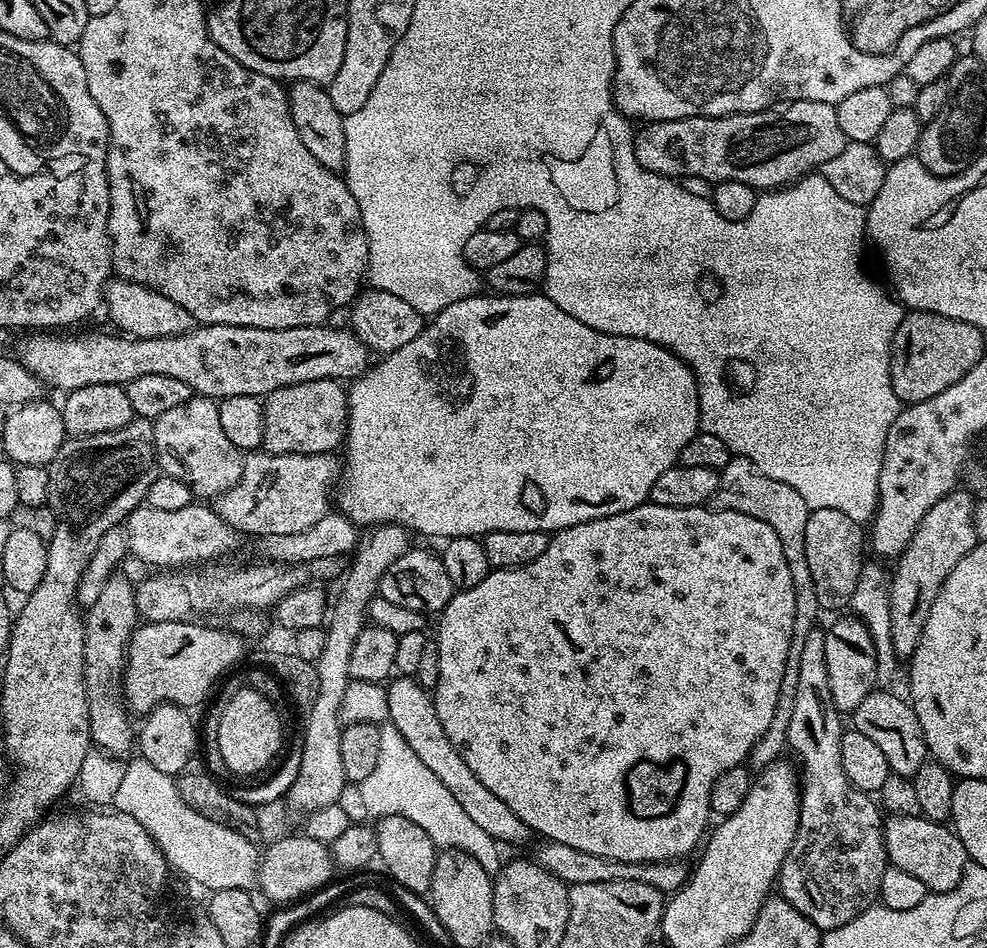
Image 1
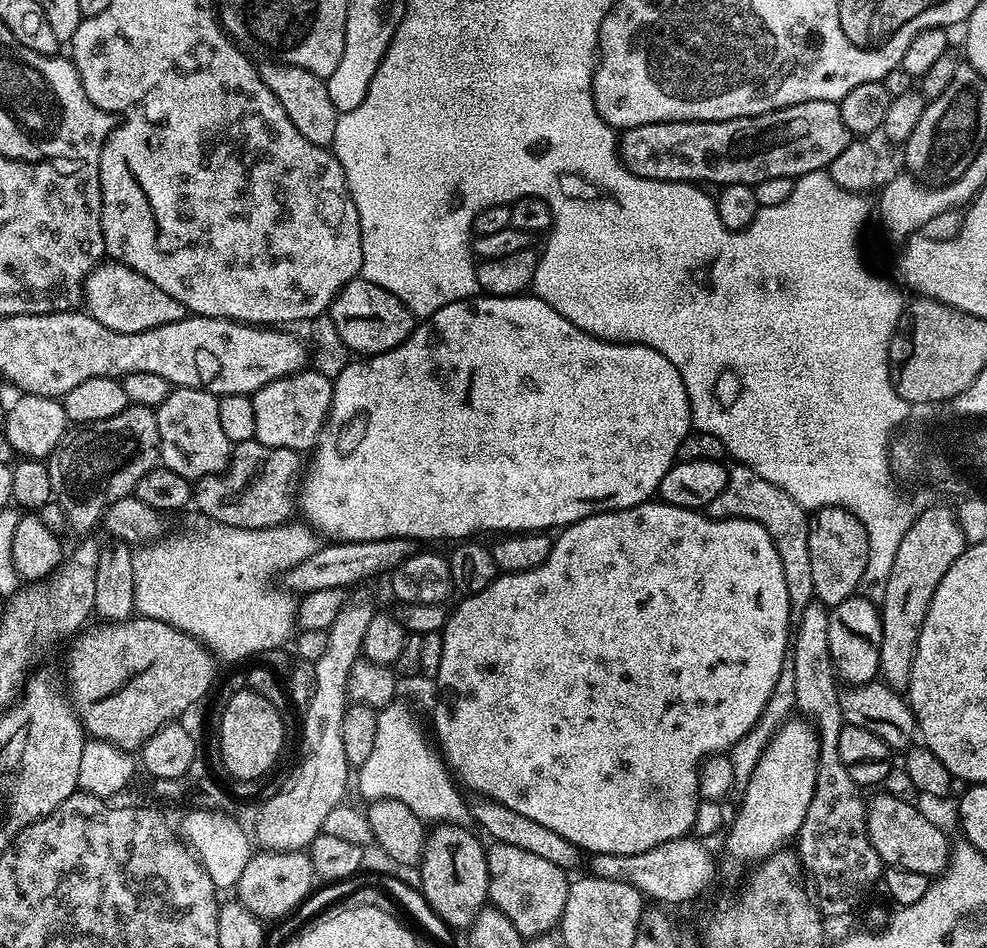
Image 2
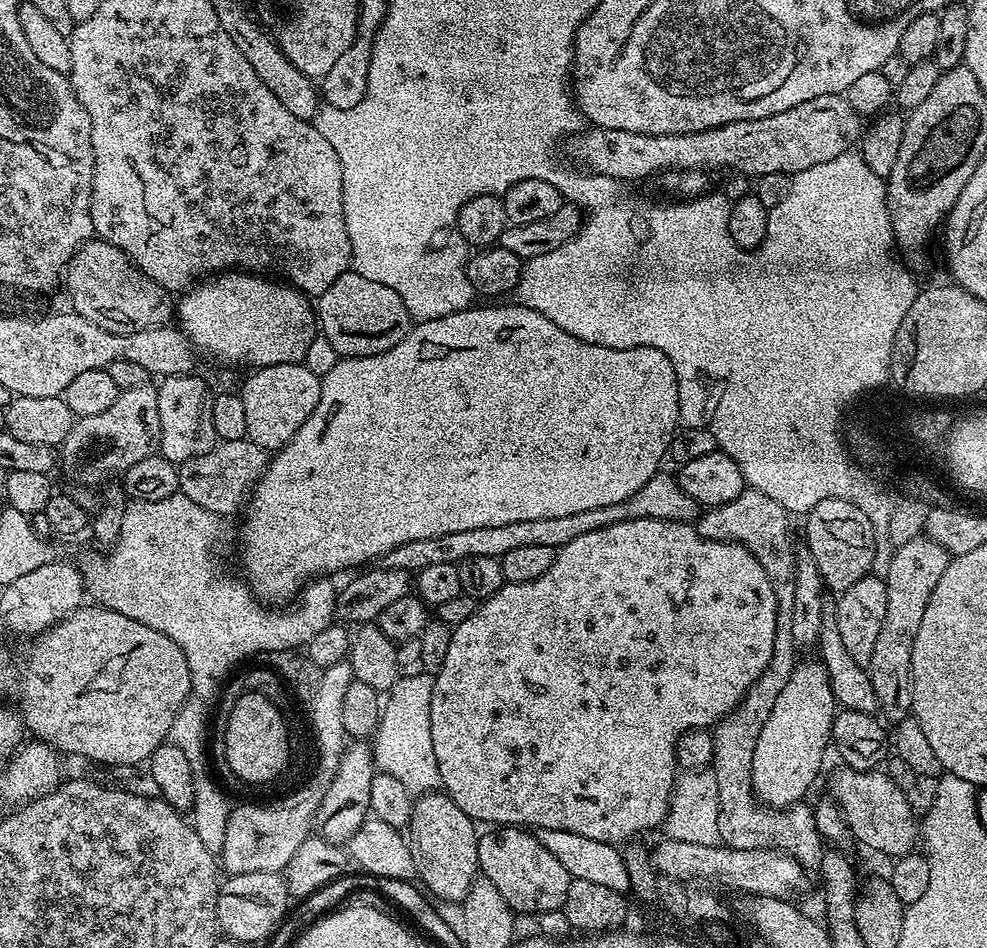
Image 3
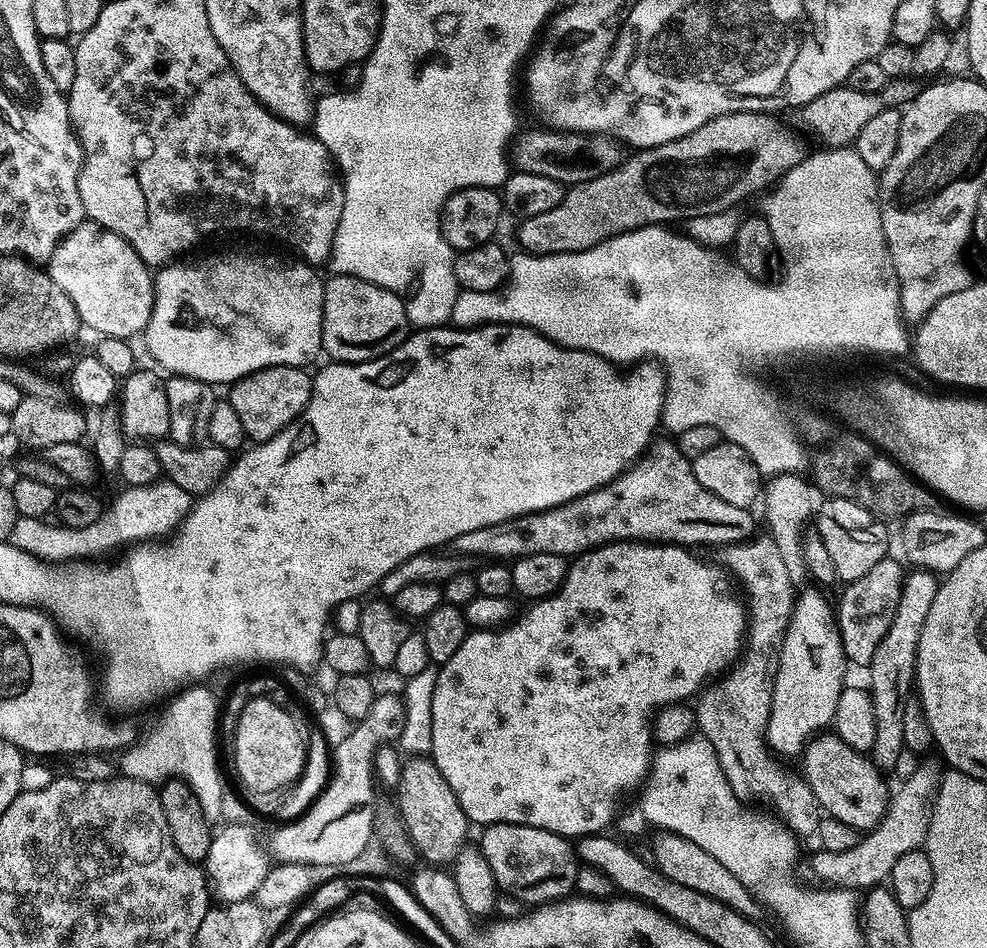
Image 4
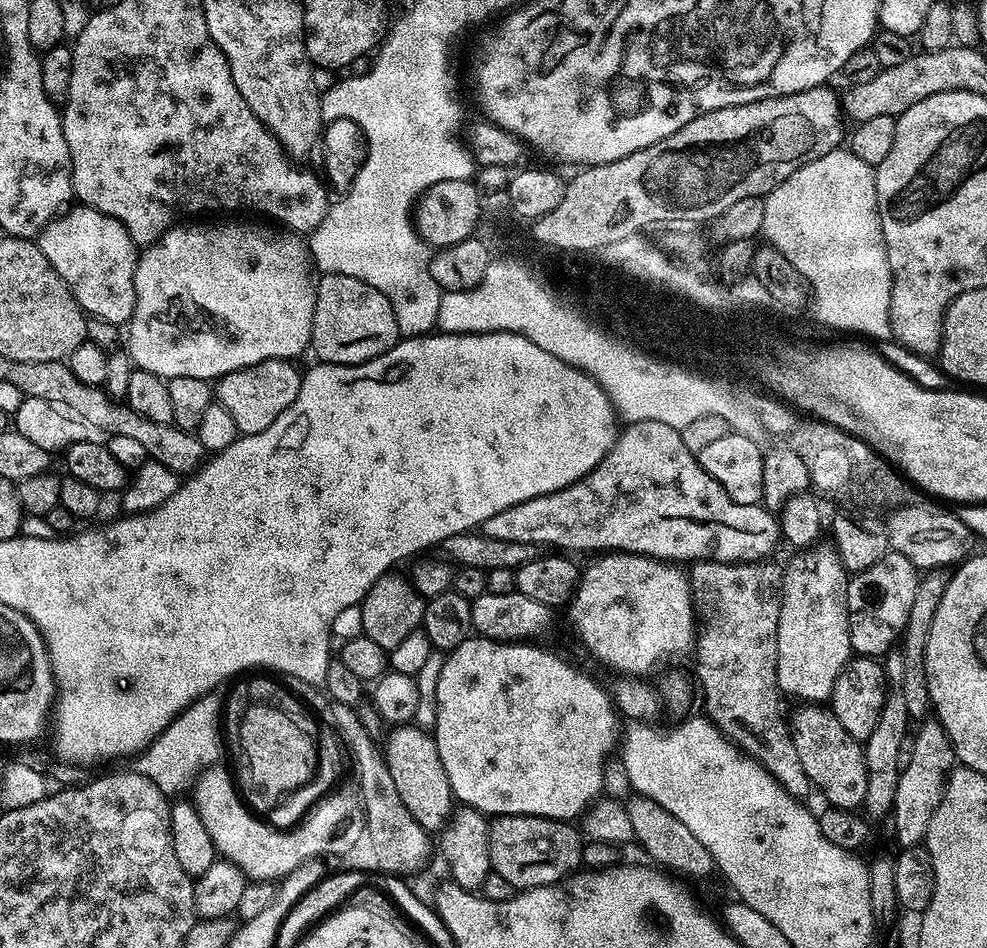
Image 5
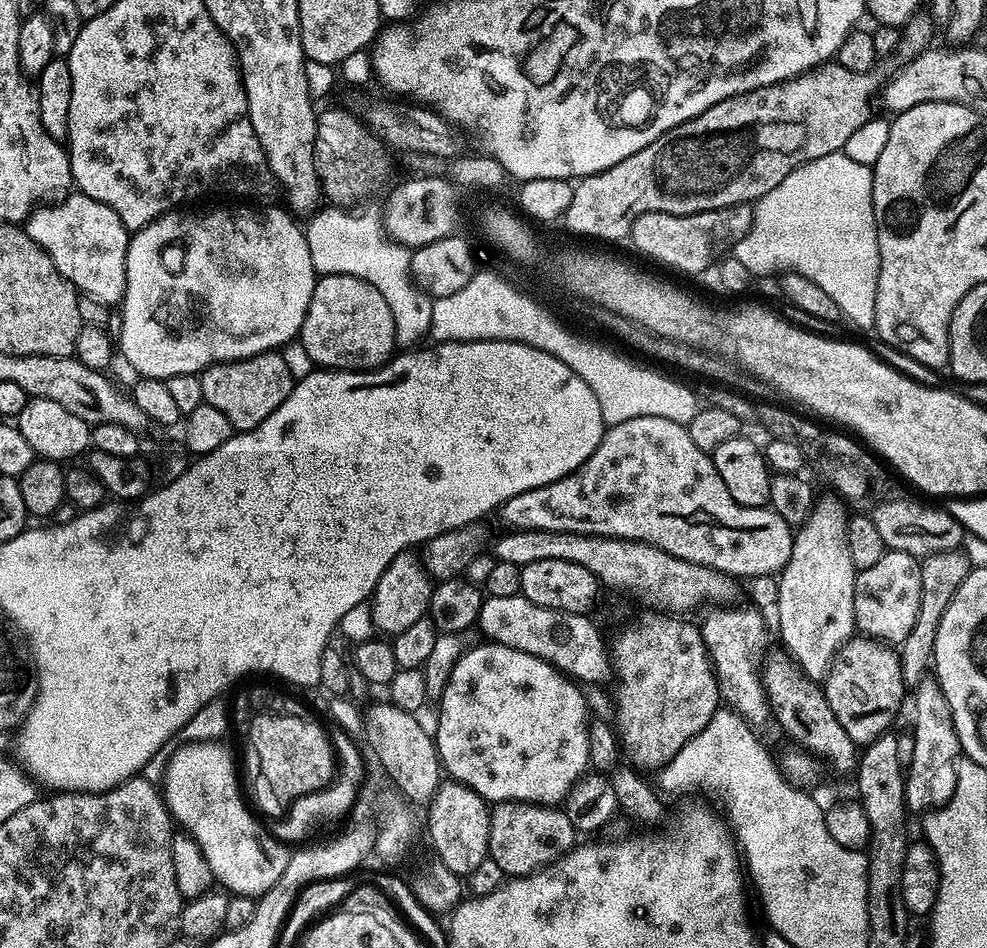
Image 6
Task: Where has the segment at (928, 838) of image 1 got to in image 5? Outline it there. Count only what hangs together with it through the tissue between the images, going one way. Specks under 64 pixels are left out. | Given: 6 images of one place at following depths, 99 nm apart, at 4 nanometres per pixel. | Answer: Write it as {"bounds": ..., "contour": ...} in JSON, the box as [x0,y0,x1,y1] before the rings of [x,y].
{"bounds":[790,706,866,810],"contour":[[[806,706],[790,722],[790,731],[794,750],[798,750],[798,759],[802,762],[802,770],[806,770],[806,778],[813,789],[828,799],[833,808],[856,810],[866,798],[866,762],[864,746],[861,741],[842,727],[831,710],[824,706]]]}

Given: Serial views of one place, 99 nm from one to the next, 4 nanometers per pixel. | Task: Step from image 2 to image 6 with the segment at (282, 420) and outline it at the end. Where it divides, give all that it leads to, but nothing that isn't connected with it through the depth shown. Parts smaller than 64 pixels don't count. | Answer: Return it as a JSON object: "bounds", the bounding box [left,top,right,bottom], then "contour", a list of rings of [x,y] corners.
{"bounds":[199,351,293,432],"contour":[[[279,351],[259,353],[244,360],[212,364],[199,373],[204,403],[222,410],[230,418],[236,432],[249,432],[257,428],[292,393],[293,378]]]}

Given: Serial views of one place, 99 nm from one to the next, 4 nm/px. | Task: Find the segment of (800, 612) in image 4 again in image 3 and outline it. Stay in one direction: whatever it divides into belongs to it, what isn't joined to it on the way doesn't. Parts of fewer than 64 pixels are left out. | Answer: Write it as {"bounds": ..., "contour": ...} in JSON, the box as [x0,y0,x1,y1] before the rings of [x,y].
{"bounds":[752,663,838,810],"contour":[[[797,663],[790,674],[790,682],[782,694],[778,694],[778,702],[774,702],[774,710],[770,710],[770,718],[766,718],[766,726],[762,726],[762,734],[758,734],[758,746],[754,746],[754,762],[752,763],[752,791],[761,805],[772,810],[783,810],[801,803],[804,795],[812,788],[816,775],[820,772],[820,763],[824,760],[824,751],[829,751],[832,738],[832,723],[838,711],[834,694],[830,690],[830,678],[826,674],[823,663]]]}

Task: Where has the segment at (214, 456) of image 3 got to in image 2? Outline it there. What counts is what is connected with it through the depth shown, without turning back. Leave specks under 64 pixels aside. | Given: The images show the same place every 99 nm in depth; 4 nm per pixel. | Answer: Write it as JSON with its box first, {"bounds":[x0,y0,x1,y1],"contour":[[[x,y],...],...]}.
{"bounds":[195,440,301,528],"contour":[[[257,440],[237,444],[226,467],[195,481],[195,511],[226,526],[239,528],[272,528],[275,524],[283,524],[294,512],[294,485],[301,468],[301,453],[294,450],[262,446]]]}

